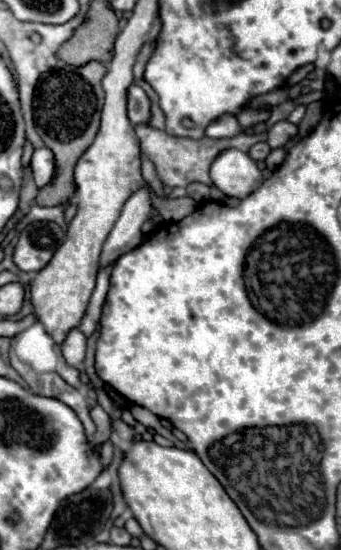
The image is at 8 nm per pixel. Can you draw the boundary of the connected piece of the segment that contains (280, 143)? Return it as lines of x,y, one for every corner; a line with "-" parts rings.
283,120
283,122
277,122
269,132
267,132
267,144
271,146
271,148
283,148
293,136
297,134
297,126
295,124
291,124
291,122
287,122
287,120

